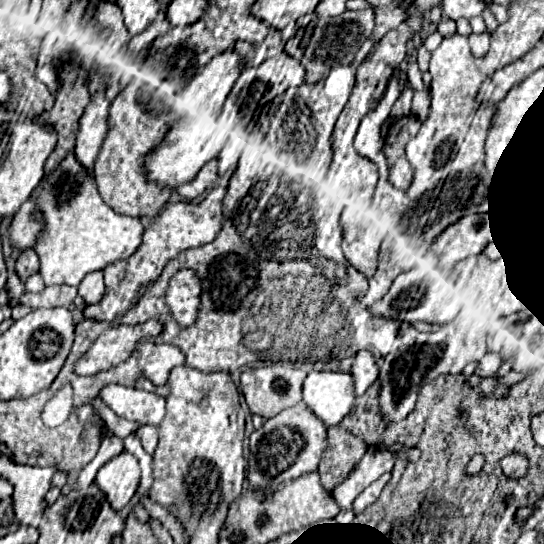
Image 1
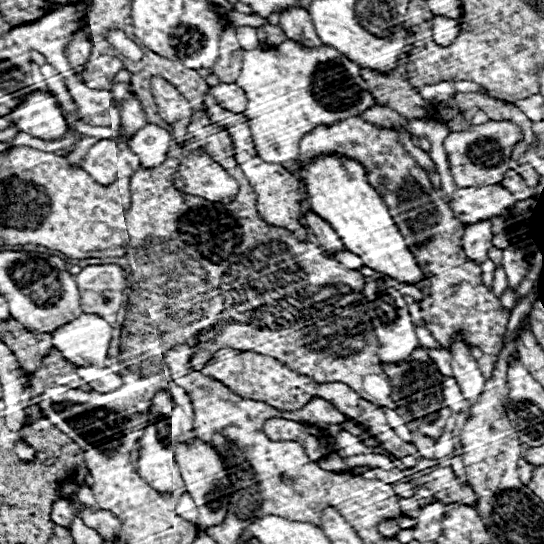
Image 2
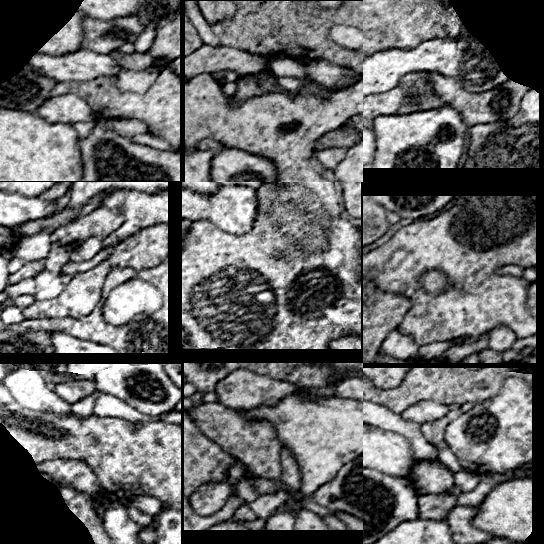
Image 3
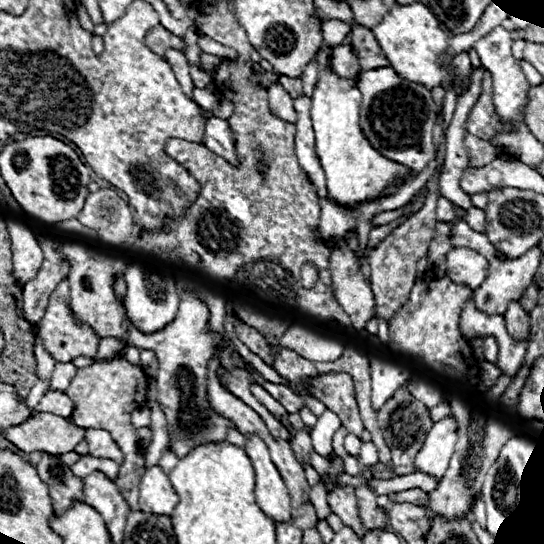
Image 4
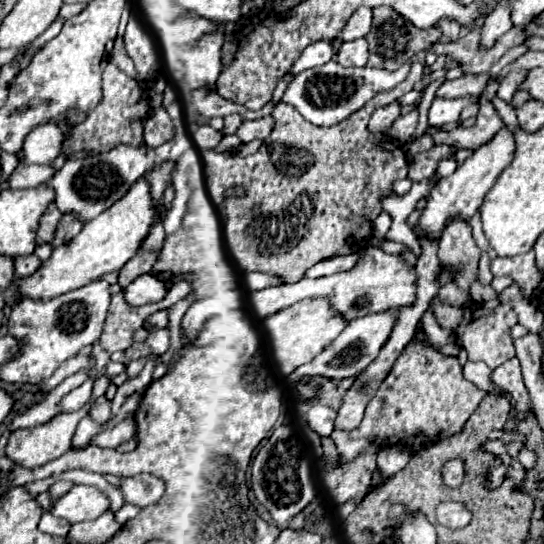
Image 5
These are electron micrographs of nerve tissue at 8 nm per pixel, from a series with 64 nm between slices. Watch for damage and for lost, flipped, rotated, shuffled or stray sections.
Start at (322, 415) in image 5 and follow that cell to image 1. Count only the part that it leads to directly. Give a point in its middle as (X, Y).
(365, 370)

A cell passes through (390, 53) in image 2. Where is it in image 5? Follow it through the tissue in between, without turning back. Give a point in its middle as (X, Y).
(9, 225)

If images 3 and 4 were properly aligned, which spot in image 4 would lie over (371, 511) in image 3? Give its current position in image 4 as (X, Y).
(395, 106)

